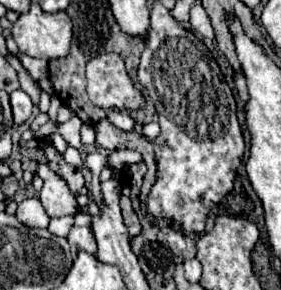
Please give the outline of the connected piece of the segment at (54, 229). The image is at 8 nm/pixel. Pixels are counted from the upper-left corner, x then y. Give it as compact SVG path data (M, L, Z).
M69 215L69 217L55 217L55 219L51 219L51 223L49 223L47 229L53 235L57 235L57 237L65 237L71 227L73 227L73 217Z

